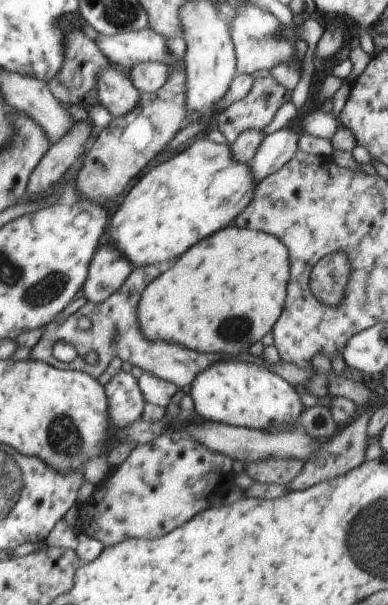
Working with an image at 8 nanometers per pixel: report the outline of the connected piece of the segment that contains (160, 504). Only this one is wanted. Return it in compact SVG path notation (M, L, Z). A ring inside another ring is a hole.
M170 428L156 439L137 445L129 456L95 487L90 498L82 502L79 526L87 536L100 540L105 546L127 539L156 539L189 522L198 512L220 506L233 487L235 472L232 458L213 452L189 436L173 442Z

